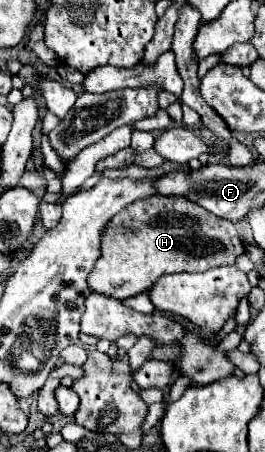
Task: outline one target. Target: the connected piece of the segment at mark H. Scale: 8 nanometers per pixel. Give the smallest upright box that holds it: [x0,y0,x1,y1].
[87,196,243,300]

